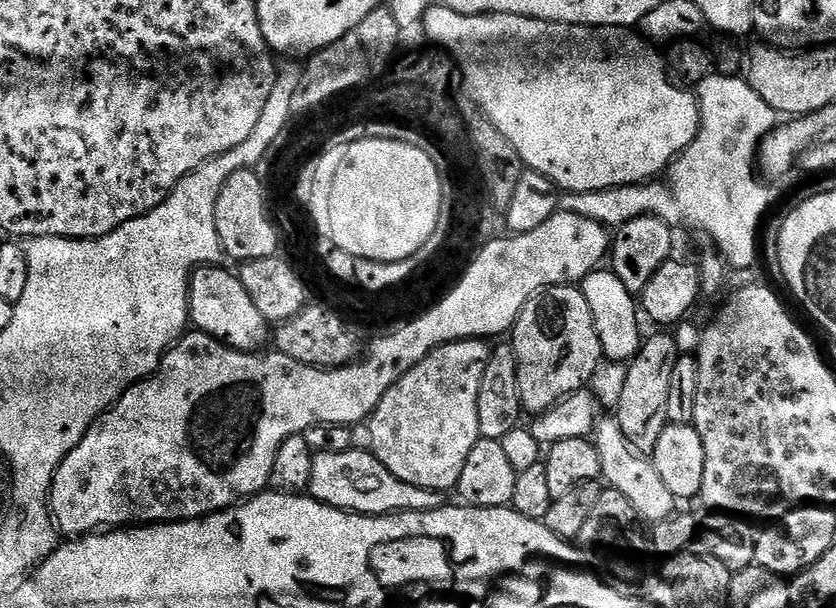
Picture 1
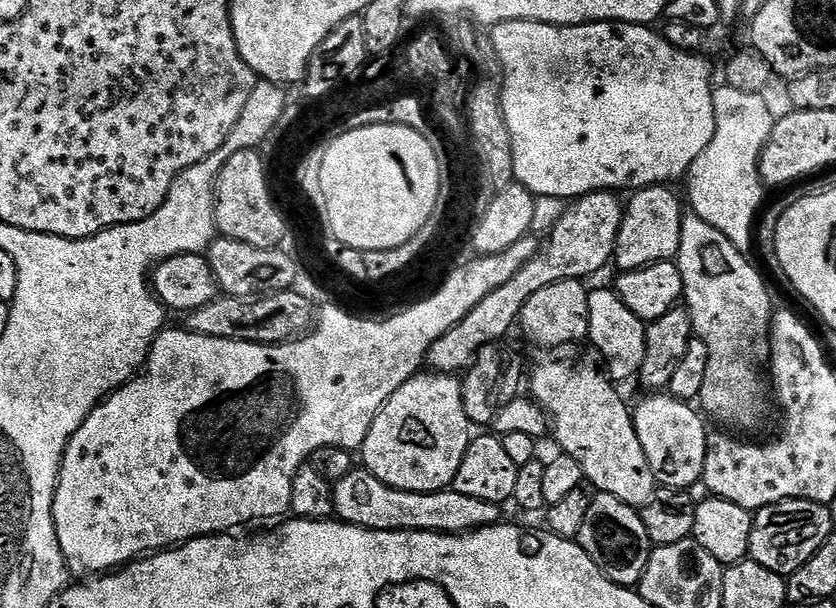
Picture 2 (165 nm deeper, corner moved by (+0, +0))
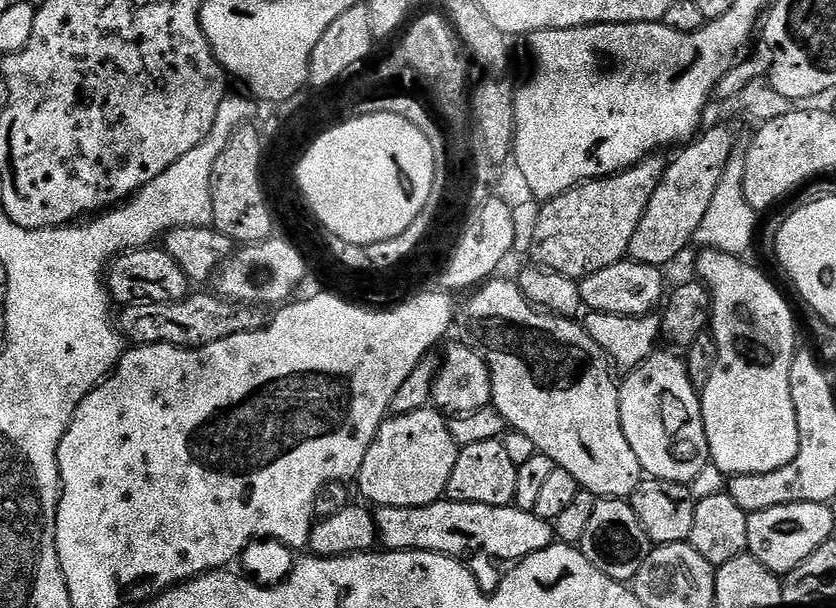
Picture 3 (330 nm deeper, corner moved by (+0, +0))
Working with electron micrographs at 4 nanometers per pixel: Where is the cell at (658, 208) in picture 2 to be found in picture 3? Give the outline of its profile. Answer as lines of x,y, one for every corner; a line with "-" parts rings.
712,128
709,132
701,131
699,135
695,137
691,142
685,143
683,147
679,149
680,152
676,156
676,161
669,163
664,170
664,177
662,182
658,186
658,190
654,190
654,194
650,198
650,202
646,206
646,214
642,214
642,222
638,222
638,230
634,230
634,238
630,238
630,246
628,247
628,256
633,260
642,262
643,264
649,264
658,269
663,269
664,264
668,264
671,260
676,260
684,252
684,247
689,243
690,245
695,241
696,231
698,226
702,226
702,218
706,218
706,210
710,210
710,202
714,202
714,194
722,187
726,180
726,173
728,171
728,162
733,159
734,152
732,152
732,147
735,146
736,140
732,137
732,132
728,128

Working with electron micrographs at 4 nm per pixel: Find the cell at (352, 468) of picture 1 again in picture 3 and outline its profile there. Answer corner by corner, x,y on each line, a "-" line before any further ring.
441,498
435,504
427,504
421,508
403,508
402,506
386,506
385,508
377,507
374,512
376,518
376,535
379,543
383,545
389,552
413,552
419,548
424,552
441,552
443,556
455,556
457,558
468,558
464,556
476,556
479,552
485,552
488,556
493,556
496,560
508,560
507,562
519,562
527,558
530,554
534,554
538,550
546,550
556,540
556,529
553,521
538,518
535,512
523,512
520,508
509,506
486,506
485,504
467,504
466,502
458,502
457,500
449,500

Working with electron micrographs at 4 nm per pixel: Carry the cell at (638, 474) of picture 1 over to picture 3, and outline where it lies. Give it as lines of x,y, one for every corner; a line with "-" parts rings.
493,278
479,285
469,295
473,296
458,308
458,328
460,324
461,330
469,336
467,339
488,363
492,375
491,407
502,414
509,429
527,434
537,452
549,456
556,467
574,474
583,491
592,492
597,498
623,500
631,497
646,473
622,430
620,385
617,377
612,377
614,368
607,354
590,338
583,323
531,304
520,293
515,279
500,279

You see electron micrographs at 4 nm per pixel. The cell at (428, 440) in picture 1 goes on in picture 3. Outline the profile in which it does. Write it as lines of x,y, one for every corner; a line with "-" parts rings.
429,406
422,410
414,410
408,414
389,415
380,425
374,442
368,447
366,462
362,462
358,485
360,492
372,506
402,506
403,508
421,508
427,504
435,504
447,493
450,474
454,470
458,446
448,429
449,421
443,412

